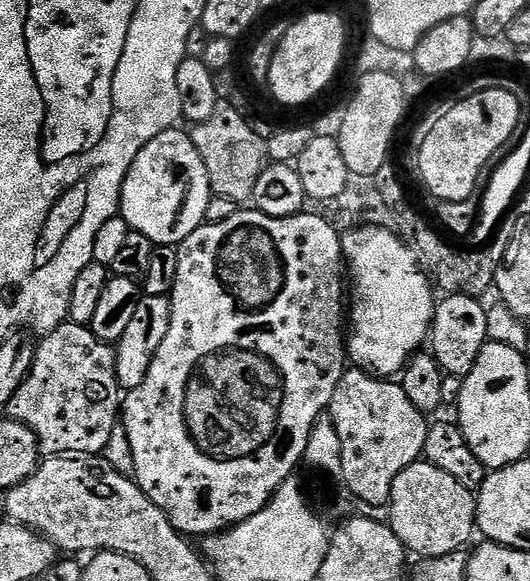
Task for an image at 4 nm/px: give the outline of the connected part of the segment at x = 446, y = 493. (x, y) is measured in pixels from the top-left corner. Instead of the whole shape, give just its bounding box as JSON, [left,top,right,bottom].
[389,461,477,559]

